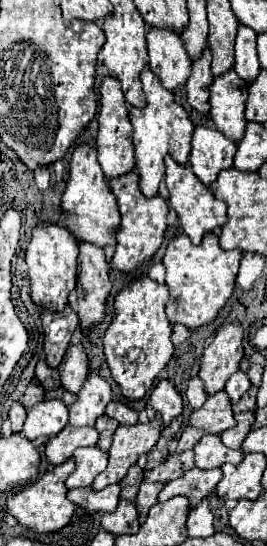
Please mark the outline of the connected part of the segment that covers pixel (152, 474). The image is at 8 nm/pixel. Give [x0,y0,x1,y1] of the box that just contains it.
[145,451,193,483]

